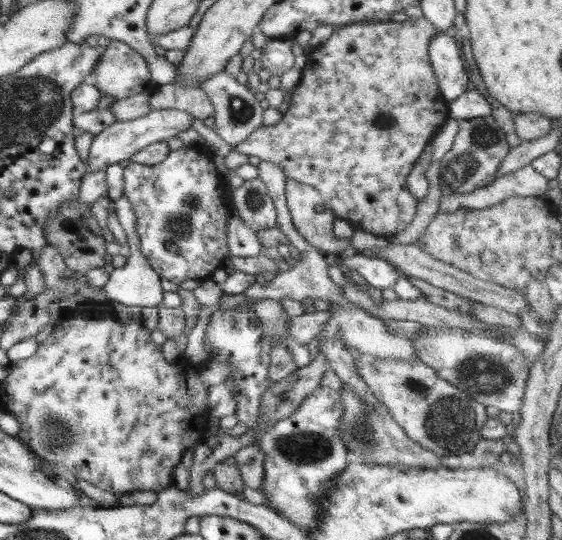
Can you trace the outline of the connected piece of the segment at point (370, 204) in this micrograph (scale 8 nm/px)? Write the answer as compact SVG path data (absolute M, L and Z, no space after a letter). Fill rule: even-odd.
M425 17L409 18L402 22L392 19L382 22L359 22L336 27L332 35L318 47L314 47L307 55L307 61L302 69L302 76L297 87L292 91L290 106L274 125L259 126L248 138L245 138L233 149L245 155L255 155L261 160L267 160L278 165L288 179L305 183L317 189L323 197L327 209L333 211L336 218L347 220L354 225L354 229L373 233L373 235L391 237L407 228L417 210L418 200L409 193L406 188L406 177L413 169L425 146L437 135L437 131L447 123L450 118L448 104L435 77L432 65L429 61L429 42L439 30Z

